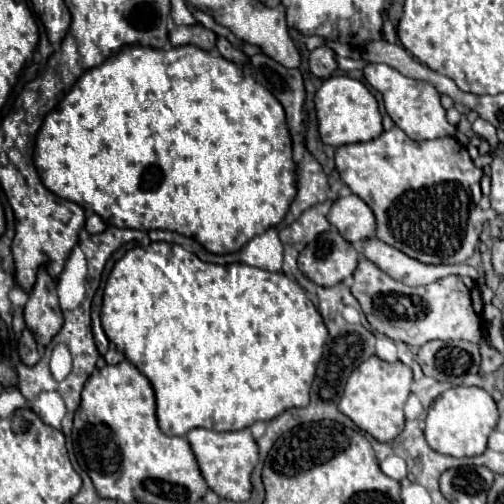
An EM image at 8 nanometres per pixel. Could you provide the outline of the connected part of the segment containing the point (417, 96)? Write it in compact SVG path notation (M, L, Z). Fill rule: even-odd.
M369 63L369 65L363 67L363 75L365 75L367 83L383 95L383 105L385 105L387 115L411 139L425 141L425 139L439 139L439 137L455 135L457 129L447 121L445 109L443 109L441 99L439 99L441 95L439 95L439 91L435 91L433 85L429 85L425 81L409 79L409 77L401 75L399 71L395 71L393 67L387 67L387 65L373 65L373 63Z

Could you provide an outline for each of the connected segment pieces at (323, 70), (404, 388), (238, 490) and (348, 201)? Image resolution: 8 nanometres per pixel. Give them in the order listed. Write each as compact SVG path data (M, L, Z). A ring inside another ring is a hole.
M325 45L313 49L309 55L309 67L315 77L323 77L323 79L331 77L337 71L337 61L335 61L333 49L329 49Z
M373 355L351 373L343 397L339 401L339 411L347 415L361 431L367 431L377 441L393 441L405 427L403 405L411 393L411 381L413 373L405 363L385 363Z
M191 429L187 433L187 441L195 453L201 475L207 481L209 489L213 489L219 497L231 501L247 501L251 497L249 475L257 465L259 449L249 429L229 433L217 433L213 429Z
M353 193L333 201L327 219L331 225L337 227L343 239L347 239L349 243L363 241L375 233L373 211L367 207L363 199L359 199Z

